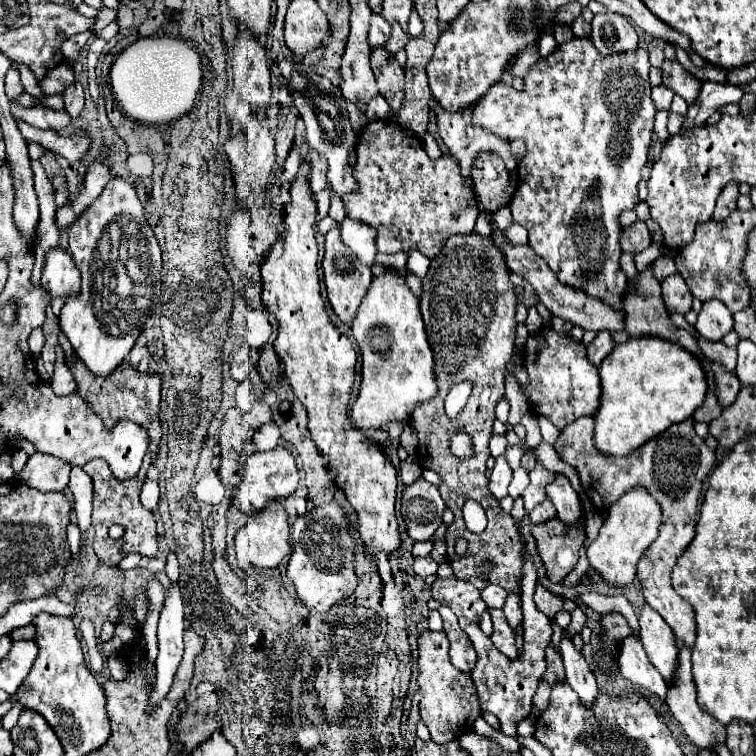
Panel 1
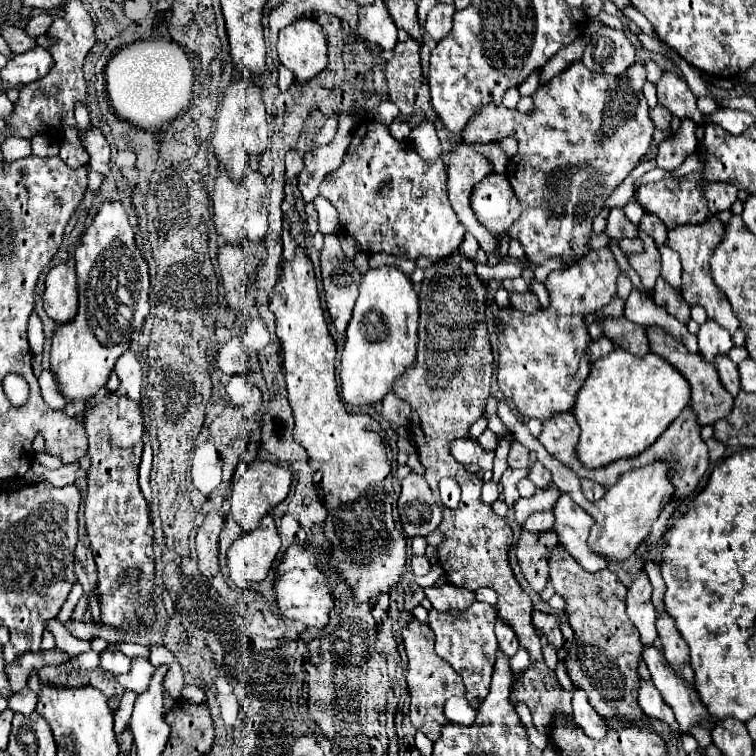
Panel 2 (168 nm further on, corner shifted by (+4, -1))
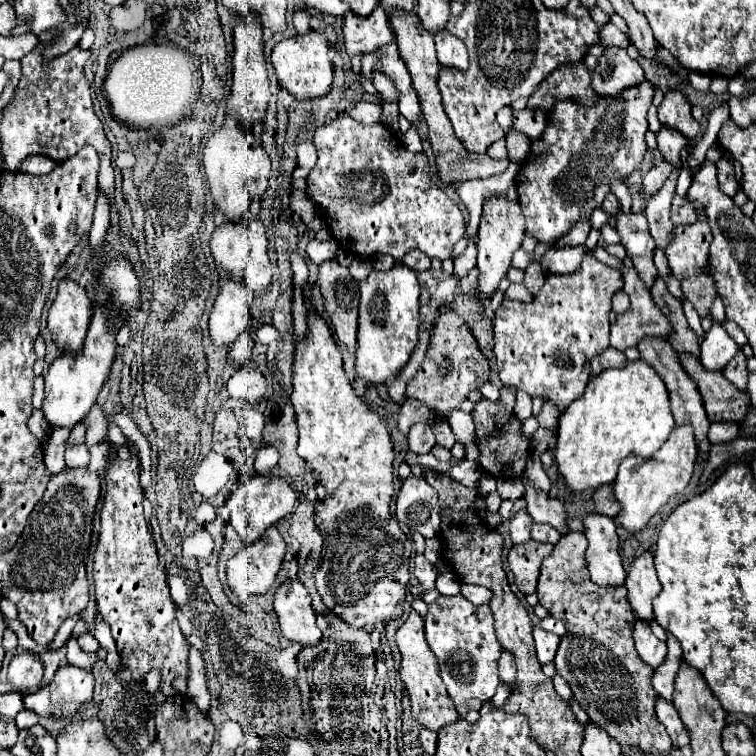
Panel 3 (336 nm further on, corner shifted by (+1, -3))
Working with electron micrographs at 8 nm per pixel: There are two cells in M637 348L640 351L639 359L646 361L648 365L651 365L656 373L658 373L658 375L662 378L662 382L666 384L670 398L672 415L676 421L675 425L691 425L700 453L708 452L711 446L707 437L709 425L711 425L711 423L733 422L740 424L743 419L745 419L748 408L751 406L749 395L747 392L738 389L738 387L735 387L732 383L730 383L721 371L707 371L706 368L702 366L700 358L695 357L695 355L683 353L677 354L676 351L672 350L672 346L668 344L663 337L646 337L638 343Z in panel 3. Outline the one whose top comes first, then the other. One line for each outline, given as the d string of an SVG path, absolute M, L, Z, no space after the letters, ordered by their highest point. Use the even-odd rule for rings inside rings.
M646 337L638 343L637 348L639 349L640 358L646 361L648 365L654 368L656 373L662 378L662 382L666 384L672 415L676 421L675 425L690 424L693 428L693 432L698 444L700 453L709 451L711 443L708 441L707 433L709 431L710 420L707 417L706 410L702 402L702 397L698 392L698 386L694 380L691 379L690 375L686 373L684 367L679 362L678 354L672 350L672 346L668 344L663 337Z
M678 353L681 366L698 386L704 409L711 423L741 423L751 406L747 392L735 387L721 371L707 371L699 357Z

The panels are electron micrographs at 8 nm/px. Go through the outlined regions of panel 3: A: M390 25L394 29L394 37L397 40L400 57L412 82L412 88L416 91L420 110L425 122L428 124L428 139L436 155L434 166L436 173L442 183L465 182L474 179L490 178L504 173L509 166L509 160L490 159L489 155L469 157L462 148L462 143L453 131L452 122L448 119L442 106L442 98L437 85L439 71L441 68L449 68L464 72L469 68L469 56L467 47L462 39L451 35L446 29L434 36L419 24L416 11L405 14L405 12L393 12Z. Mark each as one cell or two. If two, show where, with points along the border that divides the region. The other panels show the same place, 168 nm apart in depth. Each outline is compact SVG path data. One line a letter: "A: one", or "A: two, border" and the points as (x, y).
A: two, border (433, 36), (434, 50), (438, 64), (441, 67)

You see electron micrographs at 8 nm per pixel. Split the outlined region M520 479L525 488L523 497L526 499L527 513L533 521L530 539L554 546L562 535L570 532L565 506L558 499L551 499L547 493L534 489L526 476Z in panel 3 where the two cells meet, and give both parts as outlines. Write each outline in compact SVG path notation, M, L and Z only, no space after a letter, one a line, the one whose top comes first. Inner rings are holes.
M521 476L521 483L525 488L524 499L526 499L527 513L533 523L545 523L556 529L562 535L570 532L568 528L568 515L563 503L558 499L549 498L547 493L534 489L528 482L526 476Z
M533 523L531 525L530 539L539 543L550 543L553 546L562 538L562 534L545 523Z

